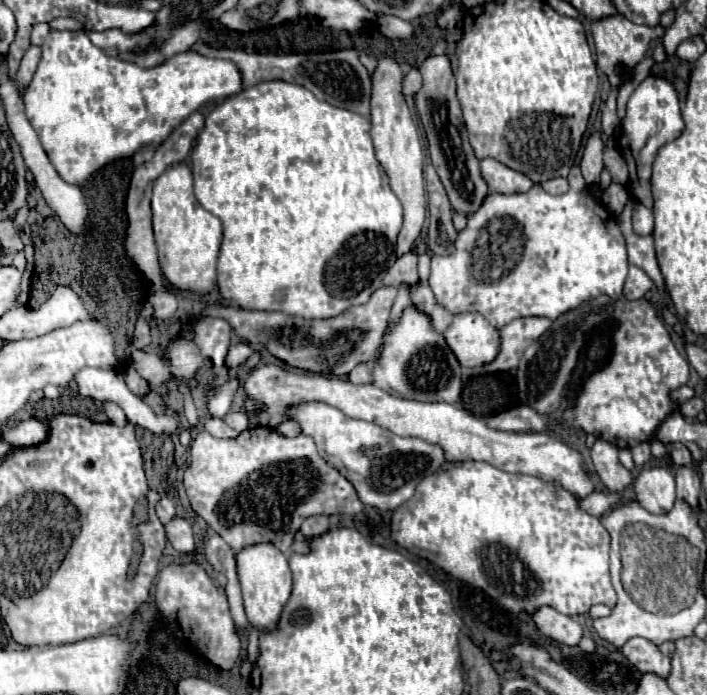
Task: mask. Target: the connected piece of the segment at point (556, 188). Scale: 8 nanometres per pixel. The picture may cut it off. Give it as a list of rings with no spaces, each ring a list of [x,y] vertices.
[[[563,177],[552,178],[546,182],[539,184],[546,192],[553,193],[552,195],[561,195],[567,192],[569,184],[567,179]]]

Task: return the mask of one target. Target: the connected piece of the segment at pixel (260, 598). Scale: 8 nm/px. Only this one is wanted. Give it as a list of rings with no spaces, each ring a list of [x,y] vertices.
[[[261,542],[261,544],[245,546],[235,554],[235,558],[237,558],[237,574],[243,592],[247,620],[259,630],[275,628],[279,622],[279,614],[291,594],[291,570],[287,564],[287,556],[273,544]]]

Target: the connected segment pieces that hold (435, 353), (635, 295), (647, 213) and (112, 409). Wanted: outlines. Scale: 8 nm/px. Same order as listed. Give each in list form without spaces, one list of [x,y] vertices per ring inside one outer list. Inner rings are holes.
[[[411,304],[395,324],[387,326],[381,356],[373,364],[373,384],[401,398],[455,404],[461,398],[461,366],[443,334],[433,328],[431,318]]]
[[[629,266],[629,274],[627,274],[627,280],[625,280],[625,286],[623,286],[623,296],[627,300],[639,300],[651,288],[653,288],[653,282],[641,268]]]
[[[633,202],[633,232],[639,236],[649,236],[653,232],[653,212],[641,202]]]
[[[103,402],[103,410],[105,414],[109,416],[109,420],[117,426],[125,426],[127,424],[127,418],[125,418],[125,412],[115,404],[115,402]]]

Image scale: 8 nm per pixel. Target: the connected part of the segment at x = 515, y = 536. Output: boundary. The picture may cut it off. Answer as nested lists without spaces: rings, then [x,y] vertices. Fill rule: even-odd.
[[[447,462],[441,470],[437,470],[437,474],[431,474],[429,478],[423,478],[413,494],[413,498],[405,504],[401,504],[391,518],[391,538],[407,548],[409,552],[427,558],[429,562],[437,564],[439,568],[443,568],[449,576],[459,578],[463,582],[469,582],[475,588],[481,588],[483,592],[487,592],[491,598],[499,600],[501,606],[505,606],[511,612],[527,612],[533,614],[537,612],[541,606],[551,606],[561,614],[567,616],[581,616],[587,614],[591,606],[595,604],[605,604],[605,606],[615,606],[617,602],[617,594],[613,590],[611,584],[611,576],[609,576],[609,532],[603,528],[603,524],[599,522],[599,518],[587,514],[581,506],[579,506],[579,498],[575,498],[571,492],[567,492],[565,488],[561,488],[555,482],[545,482],[537,476],[527,476],[527,474],[509,474],[503,472],[487,462]]]

